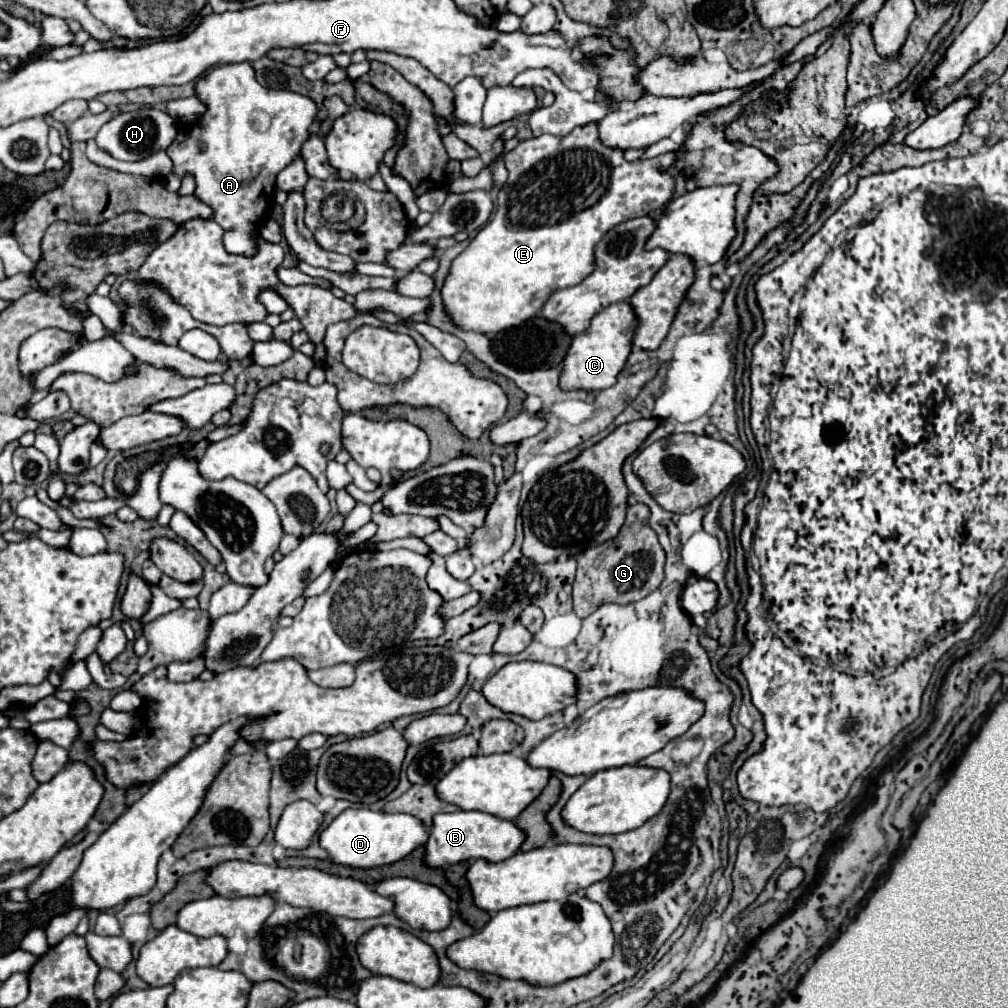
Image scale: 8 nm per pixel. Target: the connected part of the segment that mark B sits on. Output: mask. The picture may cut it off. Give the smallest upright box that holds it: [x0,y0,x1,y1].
[424,811,524,869]

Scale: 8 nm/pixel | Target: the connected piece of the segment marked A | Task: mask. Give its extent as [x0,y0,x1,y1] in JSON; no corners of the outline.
[166,63,316,255]

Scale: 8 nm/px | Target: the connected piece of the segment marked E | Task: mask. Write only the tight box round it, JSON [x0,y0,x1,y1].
[440,123,678,335]

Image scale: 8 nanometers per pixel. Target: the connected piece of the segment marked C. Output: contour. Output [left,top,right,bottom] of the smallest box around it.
[560,303,636,391]

